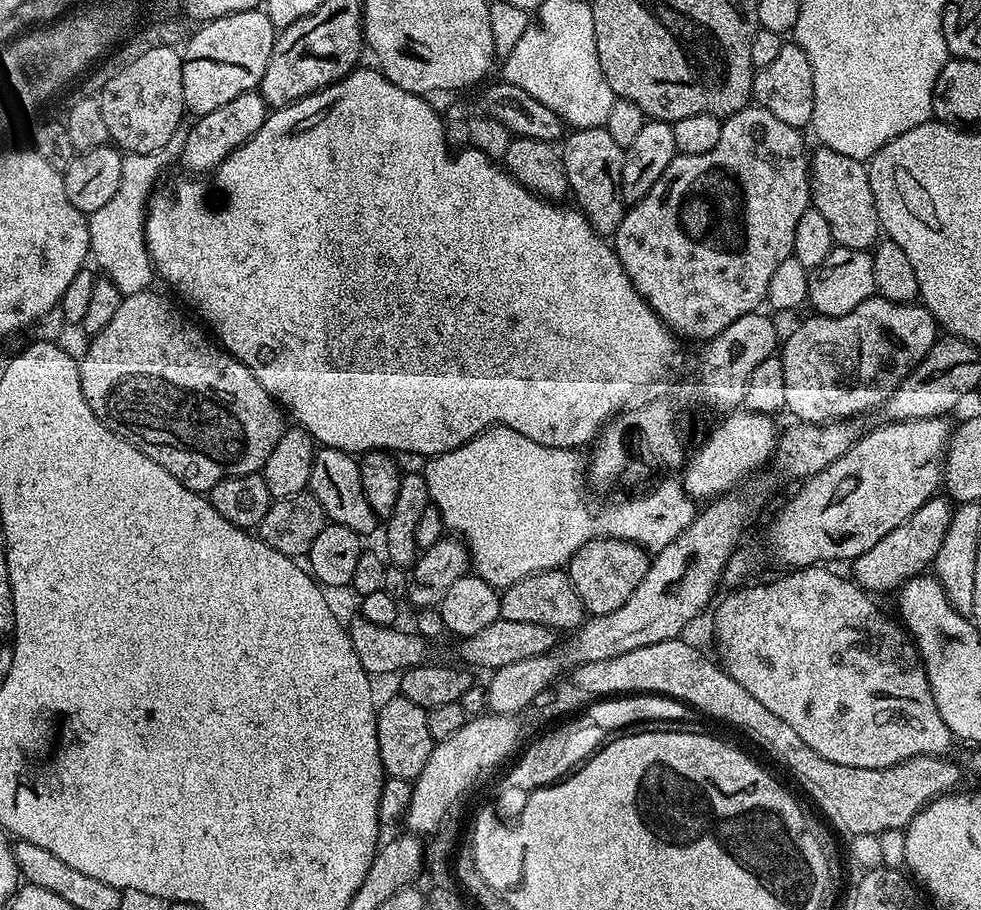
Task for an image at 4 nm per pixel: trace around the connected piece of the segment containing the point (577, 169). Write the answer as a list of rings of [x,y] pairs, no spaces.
[[[602,126],[577,128],[567,133],[562,144],[562,155],[568,191],[573,197],[576,195],[575,207],[583,212],[595,232],[615,233],[626,211],[626,201],[622,194],[624,149],[618,146],[618,142],[614,142],[614,138],[610,138]]]

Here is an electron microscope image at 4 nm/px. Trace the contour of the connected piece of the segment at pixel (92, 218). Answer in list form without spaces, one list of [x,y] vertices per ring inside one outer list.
[[[181,122],[178,130],[170,134],[166,146],[158,146],[158,150],[150,150],[150,154],[127,153],[122,162],[122,182],[118,182],[118,190],[114,190],[114,198],[110,198],[106,206],[101,206],[88,216],[90,230],[88,250],[91,259],[93,261],[96,259],[97,266],[104,271],[101,273],[112,280],[114,286],[118,286],[121,297],[149,291],[151,284],[148,283],[154,280],[154,269],[151,260],[148,259],[145,236],[145,217],[150,193],[157,181],[161,179],[160,171],[167,164],[174,160],[179,161],[183,157],[184,147],[189,138],[190,127],[187,123]]]

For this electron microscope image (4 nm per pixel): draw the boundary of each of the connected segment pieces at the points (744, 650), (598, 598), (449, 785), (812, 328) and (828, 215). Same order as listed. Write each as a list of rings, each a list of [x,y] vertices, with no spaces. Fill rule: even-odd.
[[[813,566],[813,567],[810,567],[810,568],[797,568],[797,569],[795,569],[795,571],[793,571],[793,572],[792,572],[792,573],[791,573],[791,574],[784,574],[784,575],[788,575],[788,576],[780,576],[780,577],[778,577],[778,578],[777,578],[777,580],[772,580],[772,581],[770,581],[770,582],[769,582],[769,584],[756,584],[756,585],[754,585],[754,586],[753,586],[753,588],[748,588],[748,587],[749,587],[749,586],[740,586],[740,587],[737,587],[737,588],[736,588],[736,589],[735,589],[735,590],[732,590],[732,591],[729,591],[729,592],[732,592],[732,593],[730,593],[730,594],[729,594],[729,596],[728,596],[728,597],[726,597],[726,598],[725,598],[725,600],[724,600],[724,601],[722,601],[722,602],[721,602],[721,604],[720,604],[720,605],[718,605],[718,604],[719,604],[719,603],[717,603],[717,604],[716,604],[716,605],[715,605],[715,608],[716,608],[716,607],[717,607],[717,608],[716,608],[716,644],[717,644],[717,646],[718,646],[718,647],[720,647],[720,656],[721,656],[721,657],[720,657],[720,656],[719,656],[719,659],[720,659],[720,660],[721,660],[721,661],[722,661],[722,667],[723,667],[723,669],[724,669],[724,671],[726,671],[726,672],[728,672],[728,673],[729,673],[729,674],[730,674],[730,675],[732,675],[732,677],[733,677],[733,678],[734,678],[734,682],[738,682],[738,686],[746,686],[746,690],[747,690],[747,691],[748,691],[748,692],[749,692],[749,693],[750,693],[750,694],[754,694],[754,698],[758,698],[758,702],[762,702],[762,706],[766,706],[766,710],[770,710],[770,711],[772,711],[772,712],[773,712],[773,714],[774,714],[774,718],[782,718],[782,722],[787,722],[787,724],[788,724],[788,725],[789,725],[789,726],[790,726],[790,727],[791,727],[791,728],[793,728],[793,729],[794,729],[794,731],[796,731],[796,733],[797,733],[797,734],[798,734],[798,735],[799,735],[799,736],[801,736],[801,737],[802,737],[802,742],[806,742],[806,746],[810,746],[810,750],[818,750],[818,754],[822,754],[822,758],[830,758],[830,762],[838,762],[838,766],[854,766],[854,767],[855,767],[855,768],[889,768],[889,767],[890,767],[890,766],[894,766],[894,765],[895,765],[895,764],[900,764],[900,763],[901,763],[901,762],[903,762],[903,761],[904,761],[904,760],[909,760],[909,759],[910,759],[910,758],[914,758],[914,757],[915,757],[915,756],[944,756],[944,755],[945,755],[945,753],[947,753],[947,751],[946,751],[946,750],[947,750],[947,748],[948,748],[948,747],[950,747],[950,746],[951,746],[951,744],[954,744],[954,737],[953,737],[953,734],[952,734],[952,731],[950,731],[950,729],[948,729],[948,727],[947,727],[947,726],[946,726],[946,722],[942,722],[942,714],[938,714],[938,706],[937,706],[937,705],[936,705],[936,703],[935,703],[935,702],[934,702],[934,694],[933,694],[933,693],[932,693],[932,684],[931,684],[931,683],[930,683],[930,681],[929,681],[929,680],[928,680],[928,675],[927,675],[927,674],[926,674],[926,670],[925,670],[925,669],[924,669],[924,664],[923,664],[923,662],[921,662],[921,661],[920,661],[920,653],[919,653],[919,652],[917,652],[917,650],[916,650],[916,645],[915,645],[915,643],[914,643],[914,641],[913,641],[913,639],[912,639],[912,637],[911,637],[911,636],[909,636],[909,635],[908,635],[908,633],[907,633],[907,631],[904,631],[904,630],[902,630],[902,628],[901,628],[901,625],[900,625],[900,624],[899,624],[899,623],[897,623],[897,621],[896,621],[896,620],[895,620],[895,619],[893,619],[893,617],[892,617],[892,620],[893,620],[893,621],[892,621],[892,620],[891,620],[891,618],[890,618],[890,617],[888,617],[888,616],[887,616],[887,614],[886,614],[886,613],[884,613],[884,612],[883,612],[883,610],[882,610],[882,609],[880,609],[880,608],[879,608],[879,606],[878,606],[878,605],[876,605],[876,604],[875,604],[875,602],[874,602],[874,601],[872,601],[872,600],[875,600],[875,599],[873,599],[873,597],[872,597],[872,596],[871,596],[871,595],[869,595],[869,593],[867,593],[867,592],[865,592],[865,591],[864,591],[864,589],[863,589],[863,588],[861,588],[861,587],[860,587],[860,585],[859,585],[859,584],[857,584],[857,583],[855,583],[855,582],[853,582],[853,581],[852,581],[852,580],[851,580],[851,579],[848,579],[848,578],[845,578],[845,580],[843,580],[843,578],[842,578],[842,577],[840,577],[840,576],[835,576],[835,574],[834,574],[834,573],[832,573],[832,572],[831,572],[831,570],[830,570],[830,569],[831,569],[831,567],[828,567],[828,566]]]
[[[609,536],[586,542],[586,546],[578,549],[568,559],[566,571],[574,590],[578,590],[578,598],[582,598],[582,606],[589,617],[610,614],[610,610],[618,610],[634,590],[638,590],[638,582],[646,578],[646,570],[650,556],[645,549],[629,544],[627,540],[615,540]]]
[[[481,714],[465,719],[460,729],[455,734],[450,734],[450,738],[433,743],[430,758],[426,766],[422,766],[422,774],[416,776],[412,786],[406,817],[409,833],[432,834],[436,832],[445,823],[444,815],[451,810],[452,803],[479,776],[484,776],[491,768],[498,767],[512,751],[515,753],[521,747],[520,728],[516,722],[518,722],[516,716]]]
[[[877,294],[870,297],[866,302],[862,302],[862,306],[854,306],[854,310],[850,310],[850,314],[842,314],[841,316],[822,316],[819,314],[809,315],[809,320],[804,320],[792,333],[788,336],[788,341],[782,344],[782,359],[784,361],[784,369],[786,370],[786,402],[785,409],[796,415],[797,421],[806,424],[827,424],[834,420],[848,420],[856,418],[852,416],[860,416],[863,412],[872,412],[883,409],[884,403],[890,398],[890,394],[894,394],[894,390],[911,372],[917,368],[922,362],[922,358],[926,358],[926,354],[935,346],[938,339],[938,325],[936,319],[928,313],[928,309],[923,303],[913,302],[910,304],[899,304],[898,302],[890,302],[885,300],[883,296]]]
[[[823,146],[817,149],[810,156],[811,207],[826,218],[833,245],[854,250],[871,249],[881,239],[882,229],[865,161],[846,158],[846,154]]]

